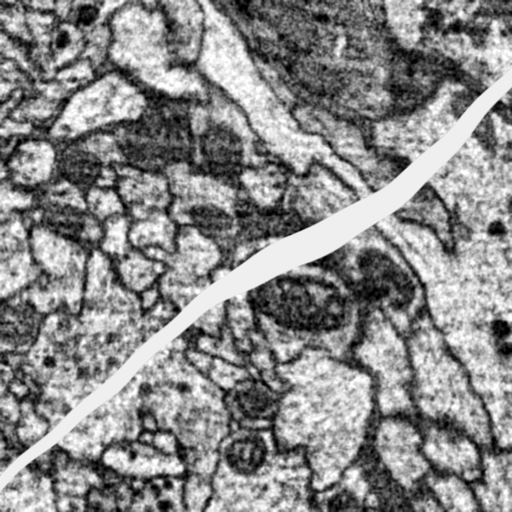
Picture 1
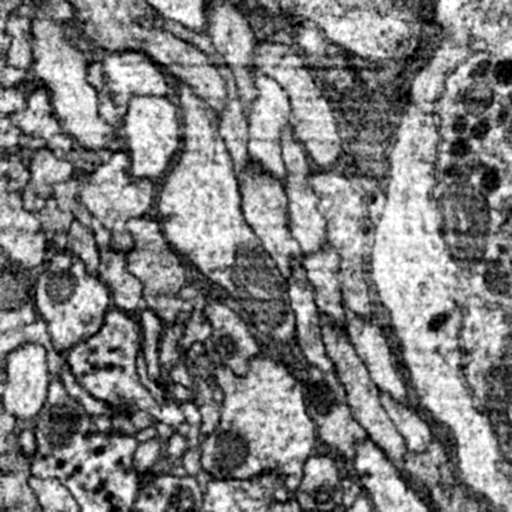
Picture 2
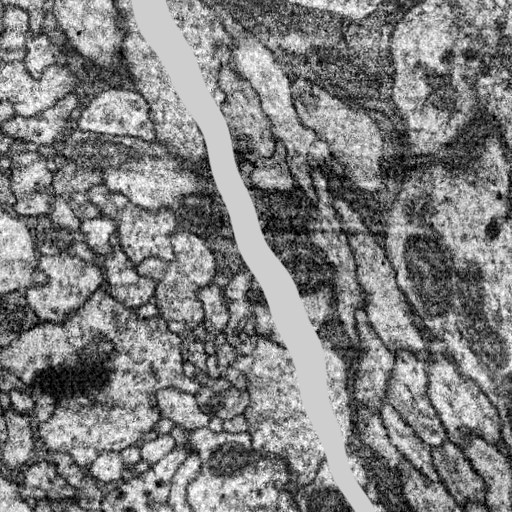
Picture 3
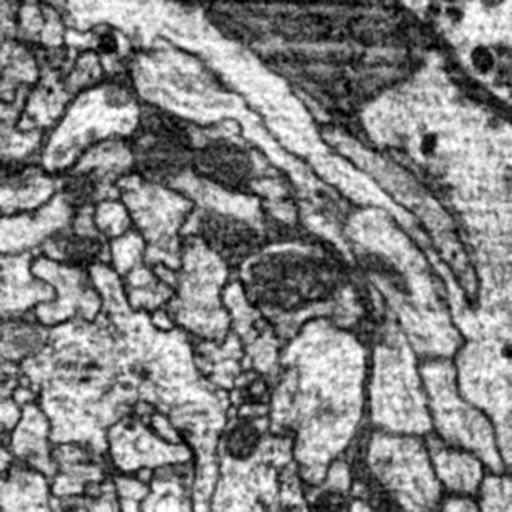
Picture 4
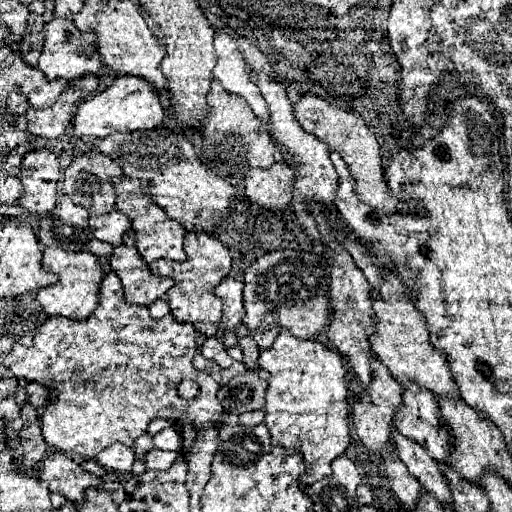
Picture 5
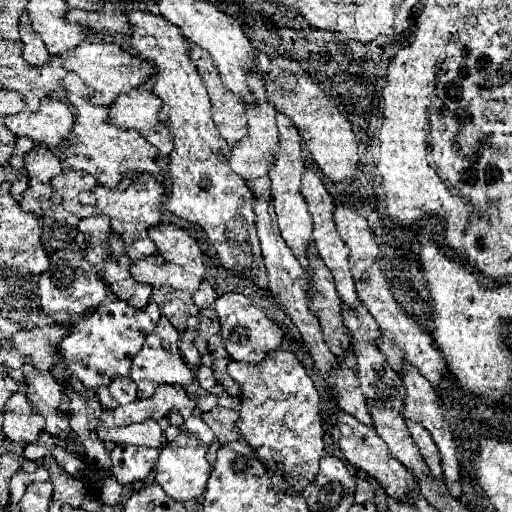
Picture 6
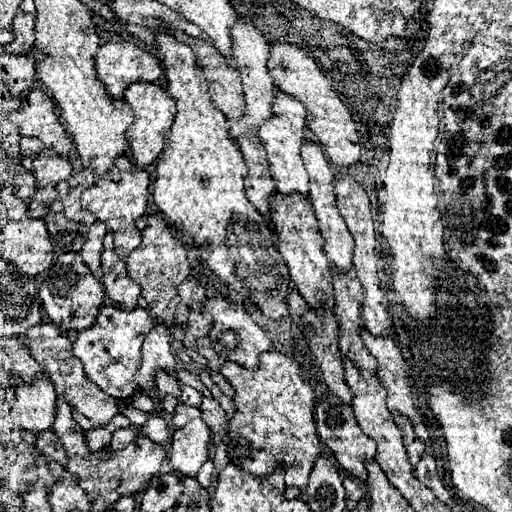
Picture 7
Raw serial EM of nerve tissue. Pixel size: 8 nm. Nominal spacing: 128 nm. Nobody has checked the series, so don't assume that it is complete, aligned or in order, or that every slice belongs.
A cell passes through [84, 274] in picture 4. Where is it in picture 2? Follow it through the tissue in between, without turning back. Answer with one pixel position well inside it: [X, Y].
[75, 304]

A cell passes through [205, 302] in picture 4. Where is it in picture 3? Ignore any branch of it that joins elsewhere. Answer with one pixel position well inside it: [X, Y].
[194, 266]

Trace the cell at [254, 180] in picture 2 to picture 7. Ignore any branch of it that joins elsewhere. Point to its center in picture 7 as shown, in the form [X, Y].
[311, 272]

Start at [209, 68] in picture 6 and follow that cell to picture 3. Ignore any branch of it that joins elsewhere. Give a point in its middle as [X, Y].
[250, 132]

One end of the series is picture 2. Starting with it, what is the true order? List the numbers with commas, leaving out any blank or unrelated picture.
2, 7, 6, 3, 5, 1, 4

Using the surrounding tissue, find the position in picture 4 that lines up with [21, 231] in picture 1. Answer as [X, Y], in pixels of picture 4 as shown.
[27, 259]

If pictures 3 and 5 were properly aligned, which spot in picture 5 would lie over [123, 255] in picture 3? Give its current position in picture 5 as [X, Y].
[130, 252]

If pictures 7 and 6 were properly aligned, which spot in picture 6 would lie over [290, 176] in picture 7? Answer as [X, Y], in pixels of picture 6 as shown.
[280, 187]

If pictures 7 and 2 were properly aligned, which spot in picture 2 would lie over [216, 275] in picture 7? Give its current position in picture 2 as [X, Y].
[221, 279]

